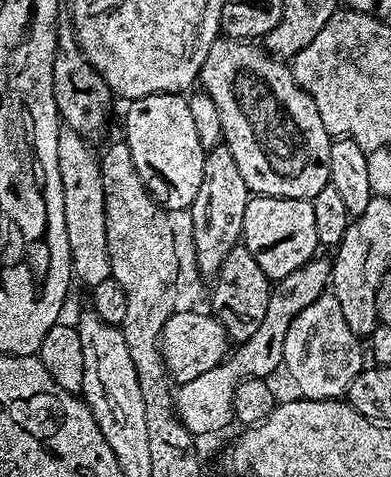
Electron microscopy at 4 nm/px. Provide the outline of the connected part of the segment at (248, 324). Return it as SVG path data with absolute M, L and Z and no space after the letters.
M241 243L232 248L226 259L222 259L222 265L210 285L210 297L211 293L211 312L222 323L229 338L233 342L241 343L250 339L254 331L258 331L261 326L272 289L262 267L258 267L258 259L254 259L254 255L250 255L248 248Z

